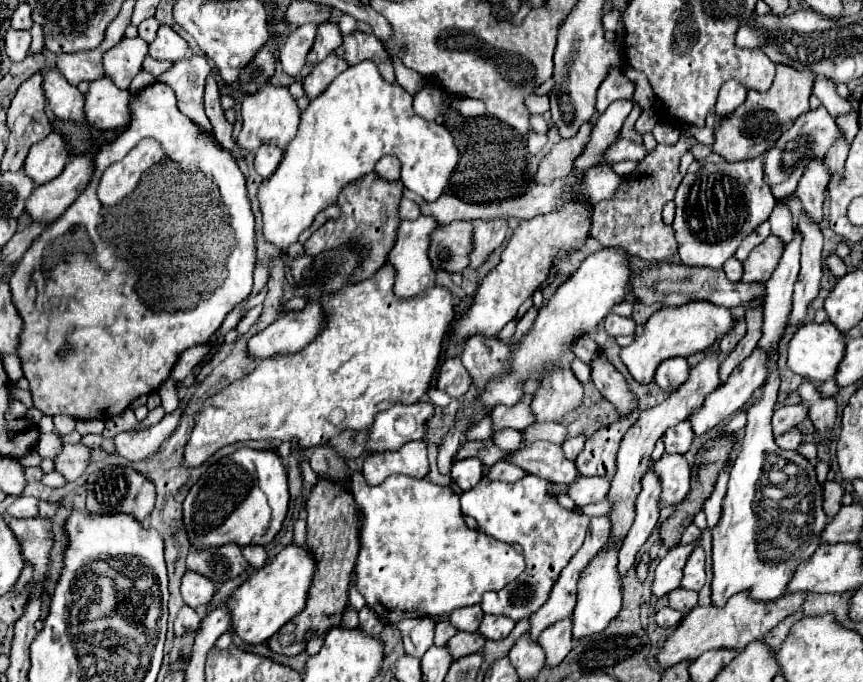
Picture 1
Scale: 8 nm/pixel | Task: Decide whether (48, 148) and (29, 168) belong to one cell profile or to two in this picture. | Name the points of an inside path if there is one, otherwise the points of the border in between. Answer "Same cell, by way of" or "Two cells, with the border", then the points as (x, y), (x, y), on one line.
Same cell, by way of (37, 158)

